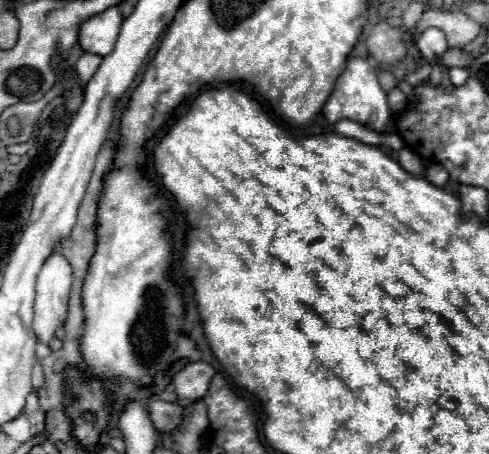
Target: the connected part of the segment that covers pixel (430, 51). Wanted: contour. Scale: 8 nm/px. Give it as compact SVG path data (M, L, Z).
M429 28L425 30L417 40L415 40L415 46L417 50L421 52L423 60L427 62L435 62L437 58L441 58L449 46L447 46L447 40L445 40L445 34L439 30L439 28Z

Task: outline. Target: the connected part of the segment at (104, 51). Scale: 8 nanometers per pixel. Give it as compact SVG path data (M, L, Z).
M119 6L107 8L105 12L89 18L79 32L81 48L97 56L107 56L117 42L121 22L123 22L123 16L119 12Z

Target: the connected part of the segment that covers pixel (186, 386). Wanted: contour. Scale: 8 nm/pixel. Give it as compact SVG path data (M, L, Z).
M207 362L187 364L173 378L173 386L175 386L175 392L177 392L179 400L183 400L183 404L189 404L189 402L195 402L195 400L203 398L209 390L209 382L211 382L213 376L215 376L215 370Z

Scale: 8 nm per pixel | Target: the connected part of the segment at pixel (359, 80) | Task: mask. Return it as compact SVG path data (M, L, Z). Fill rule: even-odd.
M347 58L347 66L341 72L341 76L335 80L335 88L323 106L323 116L329 124L349 118L375 132L381 132L387 126L391 112L387 106L387 94L381 90L377 80L377 68L365 58Z

